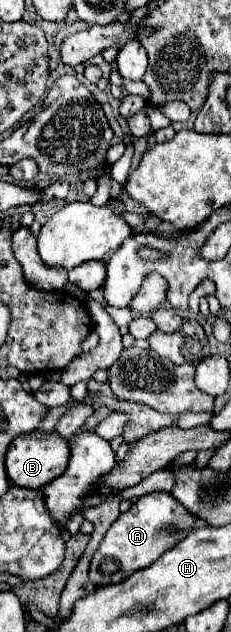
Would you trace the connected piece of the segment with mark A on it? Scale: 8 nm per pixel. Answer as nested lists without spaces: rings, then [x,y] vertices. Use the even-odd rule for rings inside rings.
[[[152,492],[140,496],[128,512],[122,513],[110,526],[100,542],[92,562],[90,562],[90,580],[96,586],[120,584],[132,572],[148,568],[158,556],[178,544],[182,540],[180,532],[188,532],[196,524],[196,516],[192,516],[172,494],[168,492]]]

